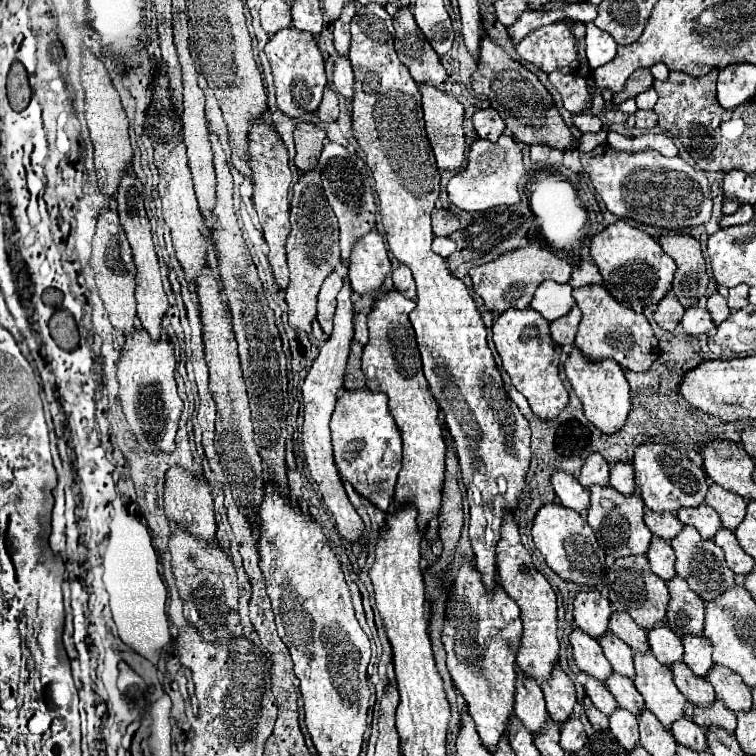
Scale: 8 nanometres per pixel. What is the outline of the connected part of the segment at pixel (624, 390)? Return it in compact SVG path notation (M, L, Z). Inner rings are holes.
M573 349L573 353L569 355L569 359L565 363L565 373L567 373L567 379L569 379L575 395L583 403L587 421L591 421L605 435L613 435L615 431L621 431L621 427L627 421L627 415L633 407L631 387L623 375L623 369L613 359L593 363L593 361L585 359L577 349Z

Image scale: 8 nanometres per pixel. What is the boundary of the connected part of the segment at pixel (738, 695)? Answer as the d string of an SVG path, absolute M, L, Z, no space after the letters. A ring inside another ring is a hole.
M715 665L707 679L713 685L717 699L721 699L733 713L751 711L751 689L741 681L737 673L723 665Z

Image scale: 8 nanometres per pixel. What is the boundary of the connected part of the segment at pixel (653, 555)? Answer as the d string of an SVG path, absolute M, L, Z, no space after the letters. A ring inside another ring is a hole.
M653 537L651 547L647 551L647 559L651 565L651 571L661 577L663 581L669 581L675 577L675 553L671 545L659 537Z

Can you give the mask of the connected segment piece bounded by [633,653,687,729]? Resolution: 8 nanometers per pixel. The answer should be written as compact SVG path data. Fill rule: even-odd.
M635 653L633 657L637 671L633 683L643 695L645 707L653 711L653 715L665 729L671 729L671 725L685 715L687 699L675 687L671 669L667 665L661 665L653 653Z

